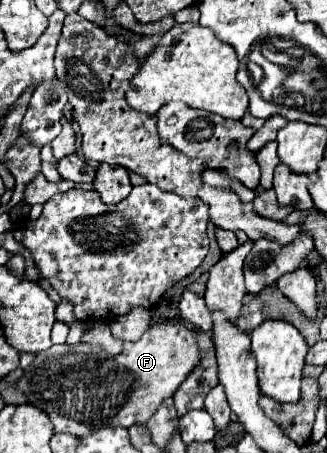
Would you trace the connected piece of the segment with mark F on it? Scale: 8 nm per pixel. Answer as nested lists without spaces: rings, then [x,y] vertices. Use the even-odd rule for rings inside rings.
[[[154,322],[140,340],[124,340],[120,354],[112,356],[102,346],[94,344],[58,344],[48,348],[48,352],[36,354],[34,362],[24,370],[16,388],[28,398],[28,402],[50,416],[54,432],[70,432],[74,436],[90,436],[96,428],[104,426],[124,426],[146,424],[146,420],[156,412],[164,398],[174,396],[176,388],[198,364],[200,350],[196,346],[194,332],[182,322]]]

